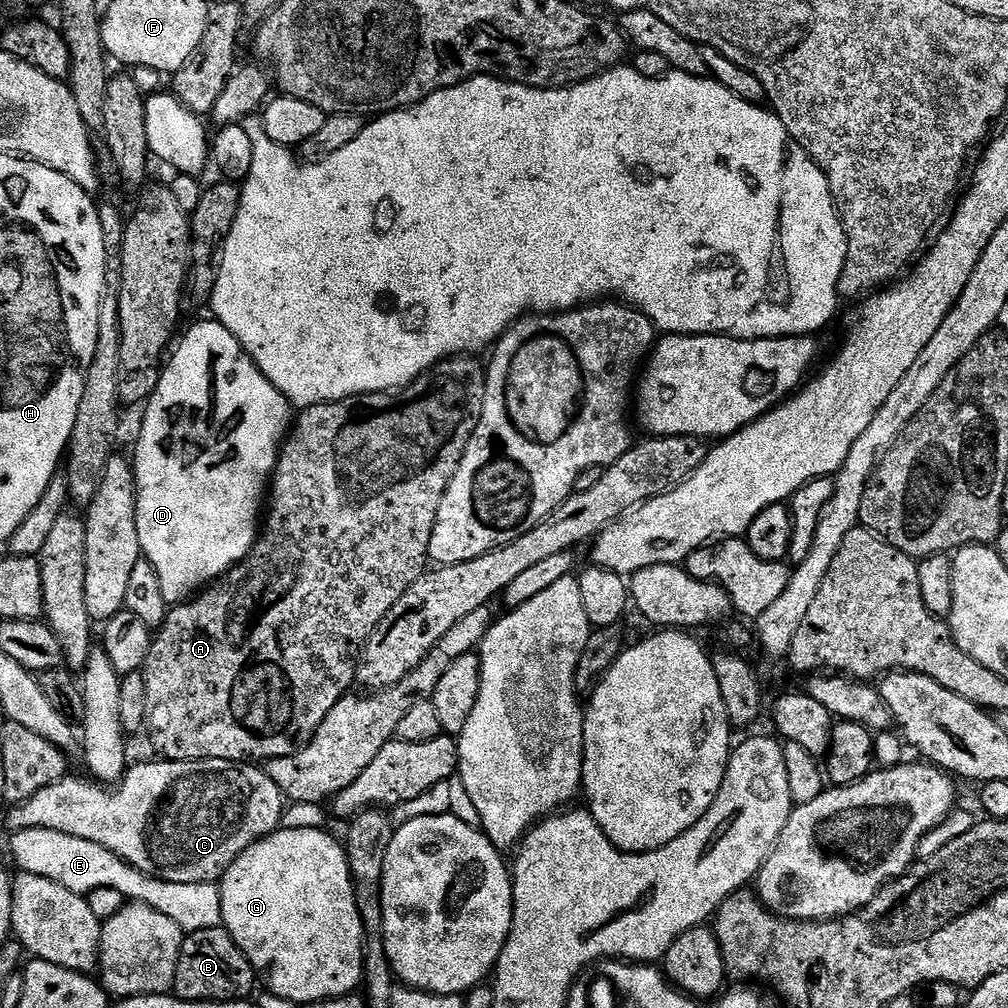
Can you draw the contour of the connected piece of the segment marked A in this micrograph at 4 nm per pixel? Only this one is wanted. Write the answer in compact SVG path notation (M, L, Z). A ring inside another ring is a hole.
M472 354L450 356L447 360L441 360L439 364L434 365L433 368L429 368L428 371L422 373L413 384L409 384L406 388L390 392L368 392L364 396L351 396L345 400L335 400L329 404L315 404L314 406L303 409L295 417L294 423L291 425L290 431L287 433L286 439L281 447L280 456L276 459L276 471L273 472L270 481L270 499L266 504L266 515L263 517L262 527L259 529L256 541L253 542L252 549L248 551L248 556L244 560L239 560L227 574L209 584L207 588L193 596L191 600L169 607L168 616L152 637L152 645L150 646L148 657L142 669L146 684L146 728L148 732L149 730L152 731L152 740L156 743L156 748L160 751L159 755L163 759L267 762L274 758L292 756L299 748L305 748L309 744L314 738L318 726L322 726L326 714L330 714L330 710L334 710L336 703L349 695L351 688L348 687L351 684L355 685L357 683L356 670L358 667L358 657L364 645L367 644L370 634L380 625L382 618L386 618L386 614L392 609L394 602L398 602L398 598L402 598L402 594L406 594L406 590L410 590L410 586L414 586L416 579L419 576L423 576L429 567L428 551L430 550L430 534L434 534L434 522L438 518L438 510L442 506L442 498L446 494L446 490L450 486L450 482L462 462L462 454L466 450L466 446L470 442L470 438L482 418L482 402L486 398L486 368L483 363L479 364L476 360L479 359Z

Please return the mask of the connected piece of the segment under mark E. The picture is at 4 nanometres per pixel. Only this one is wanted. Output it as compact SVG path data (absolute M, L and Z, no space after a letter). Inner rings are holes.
M22 830L12 832L12 856L21 872L50 878L71 892L87 894L99 887L112 887L121 891L129 901L149 904L154 910L174 918L185 934L197 928L219 928L223 925L222 898L219 883L166 882L155 876L147 876L118 858L110 850L90 842L86 838L74 838L70 834L58 834L58 830Z

